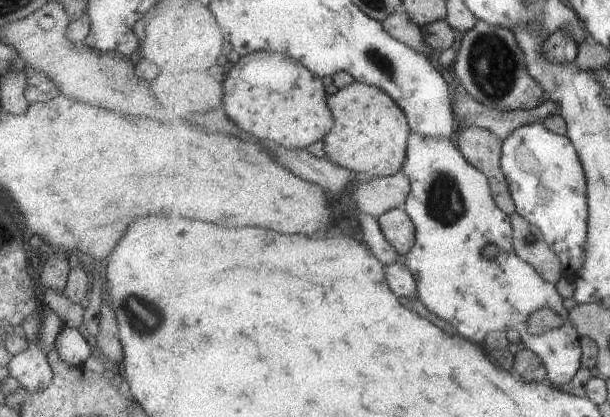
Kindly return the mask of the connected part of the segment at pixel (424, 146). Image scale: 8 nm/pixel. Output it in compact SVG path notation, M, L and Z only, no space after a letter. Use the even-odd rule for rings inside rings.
M412 129L408 136L408 156L404 164L403 172L412 182L411 192L406 198L404 209L412 218L412 221L416 226L416 245L412 248L412 252L409 253L407 257L403 258L403 261L412 270L412 273L416 278L418 288L421 290L421 300L425 302L425 306L427 306L431 312L435 312L437 316L441 316L443 320L447 320L449 324L453 324L453 326L455 326L465 338L469 338L469 340L473 340L473 342L477 342L477 344L479 344L479 342L483 344L489 332L495 333L495 330L501 330L502 333L505 333L509 332L509 330L516 330L520 334L521 341L525 344L526 348L531 349L535 354L538 354L541 357L541 360L545 363L545 366L548 367L548 378L551 384L553 384L553 386L569 384L569 382L577 376L577 372L581 370L581 367L583 368L582 344L580 341L583 336L581 336L580 331L577 330L577 327L568 318L569 310L564 305L564 298L561 298L561 294L557 292L555 285L550 283L548 279L543 278L538 270L535 270L533 266L528 262L525 262L524 259L516 253L516 248L514 247L513 242L514 228L511 217L504 210L501 210L500 206L497 206L496 199L493 198L492 186L490 185L488 175L477 170L477 167L474 167L472 163L464 157L464 154L459 148L454 146L453 142L448 138L424 137ZM489 244L494 244L496 246L497 252L494 258L487 258L487 256L485 256L485 248L487 248ZM547 307L564 318L564 325L559 328L554 328L553 330L548 330L546 334L543 335L531 334L531 331L528 329L530 318L542 308Z

